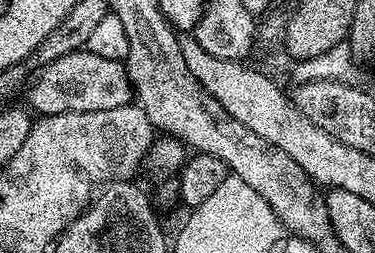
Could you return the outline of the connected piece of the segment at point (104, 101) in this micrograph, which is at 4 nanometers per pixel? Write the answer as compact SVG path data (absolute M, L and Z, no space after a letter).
M81 49L70 52L39 70L33 76L25 95L27 101L30 102L29 110L31 112L38 111L34 113L39 116L55 115L56 113L92 113L100 109L120 109L131 103L132 86L129 76L126 75L125 62L107 61L104 57L96 57L91 51Z

